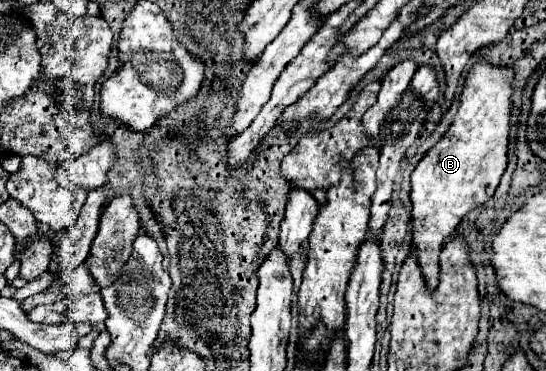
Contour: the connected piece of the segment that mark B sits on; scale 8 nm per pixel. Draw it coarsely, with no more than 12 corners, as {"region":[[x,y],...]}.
{"region":[[513,73],[465,79],[449,131],[411,173],[427,289],[443,243],[505,173]]}

